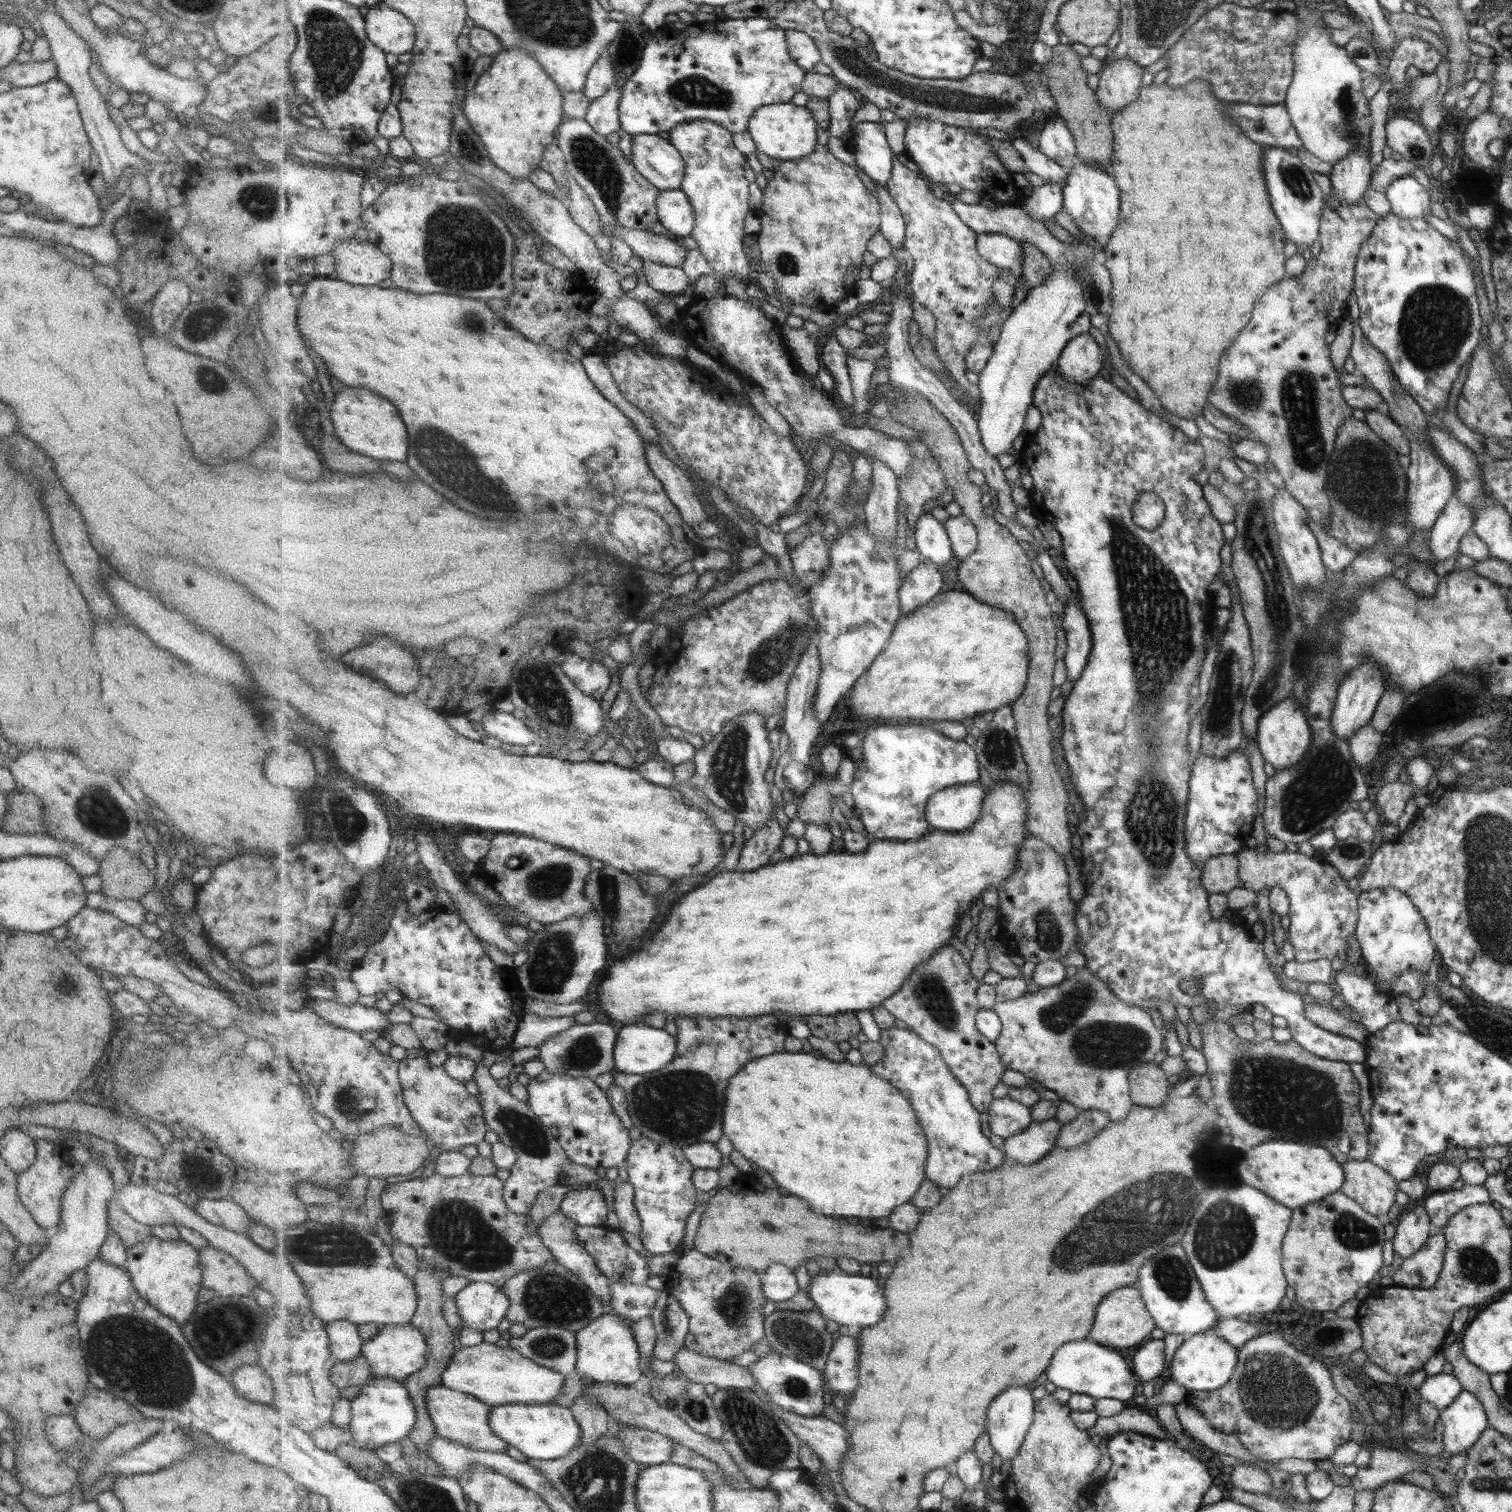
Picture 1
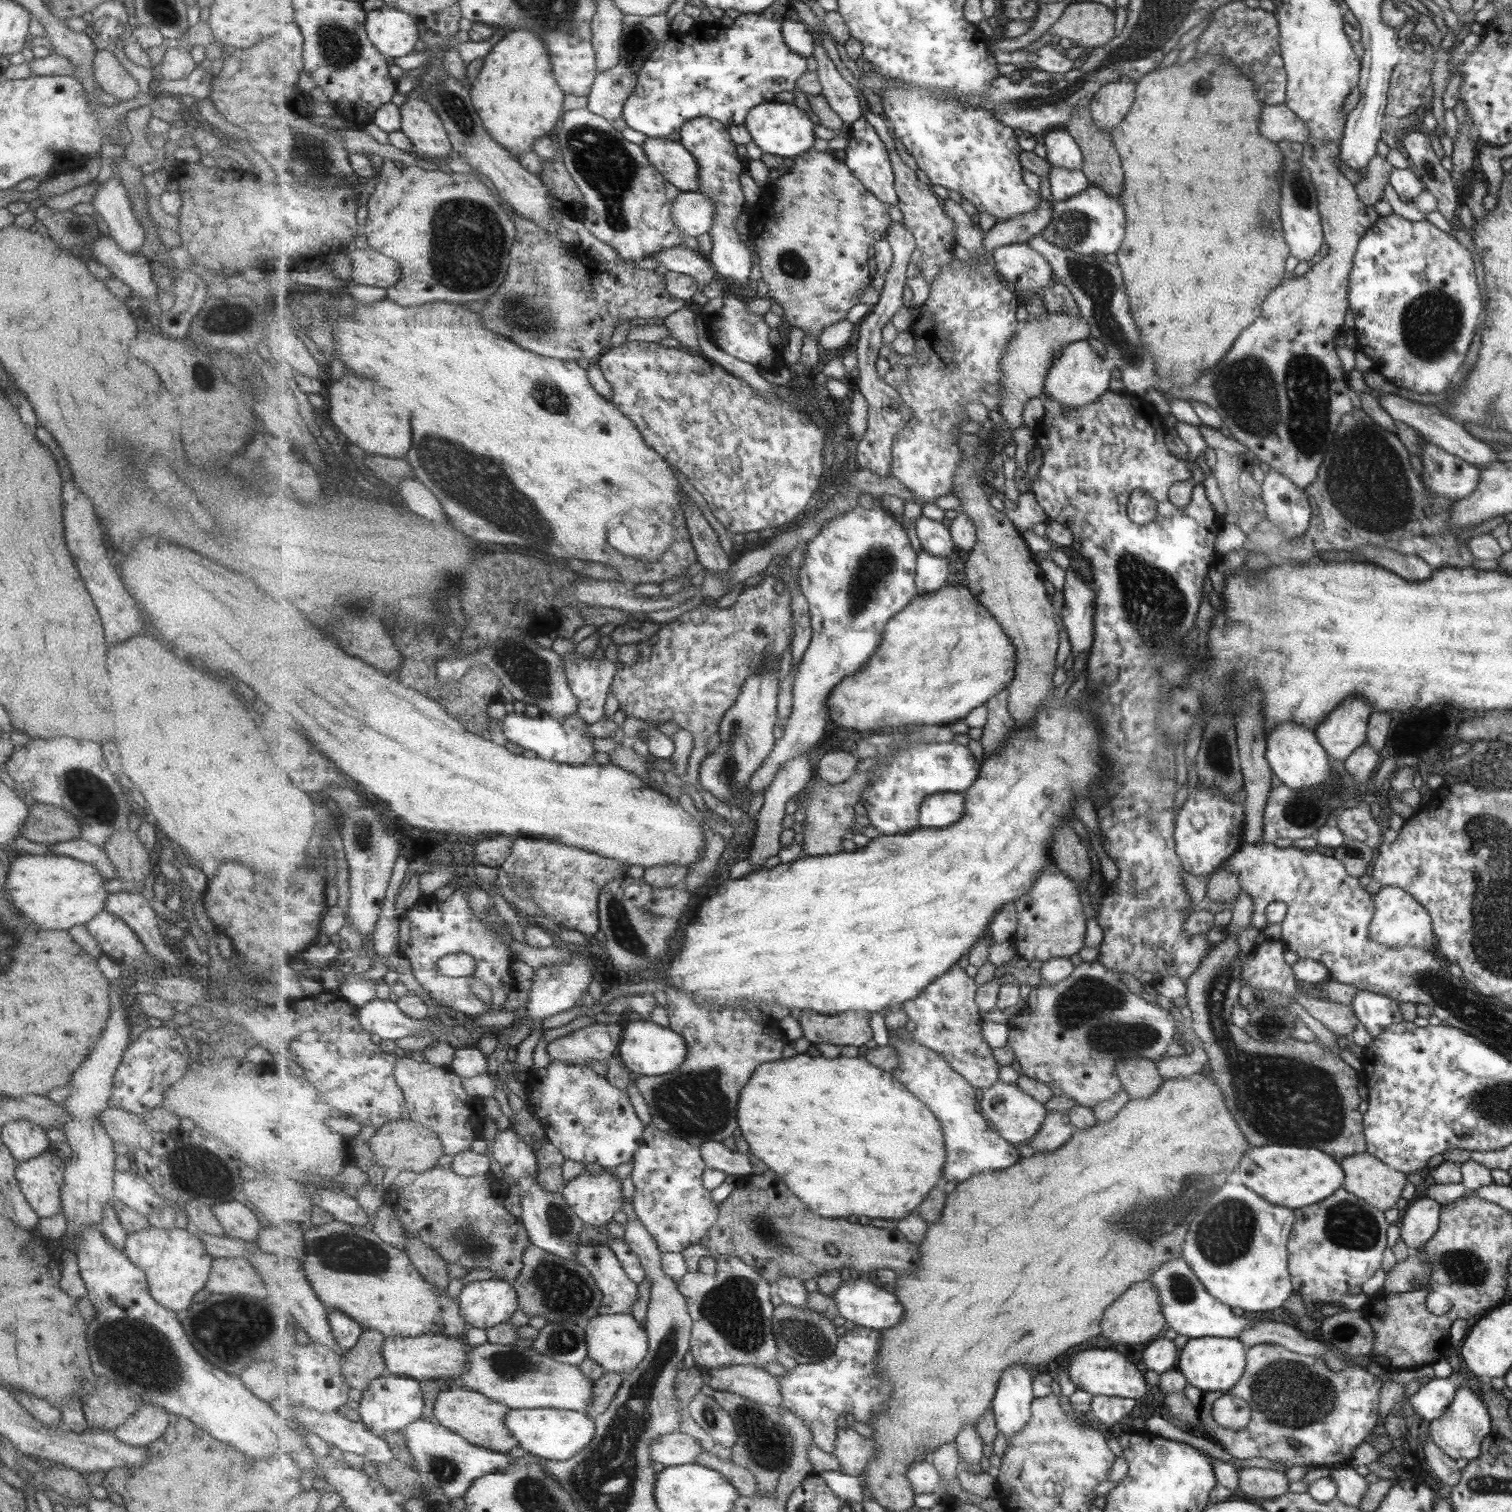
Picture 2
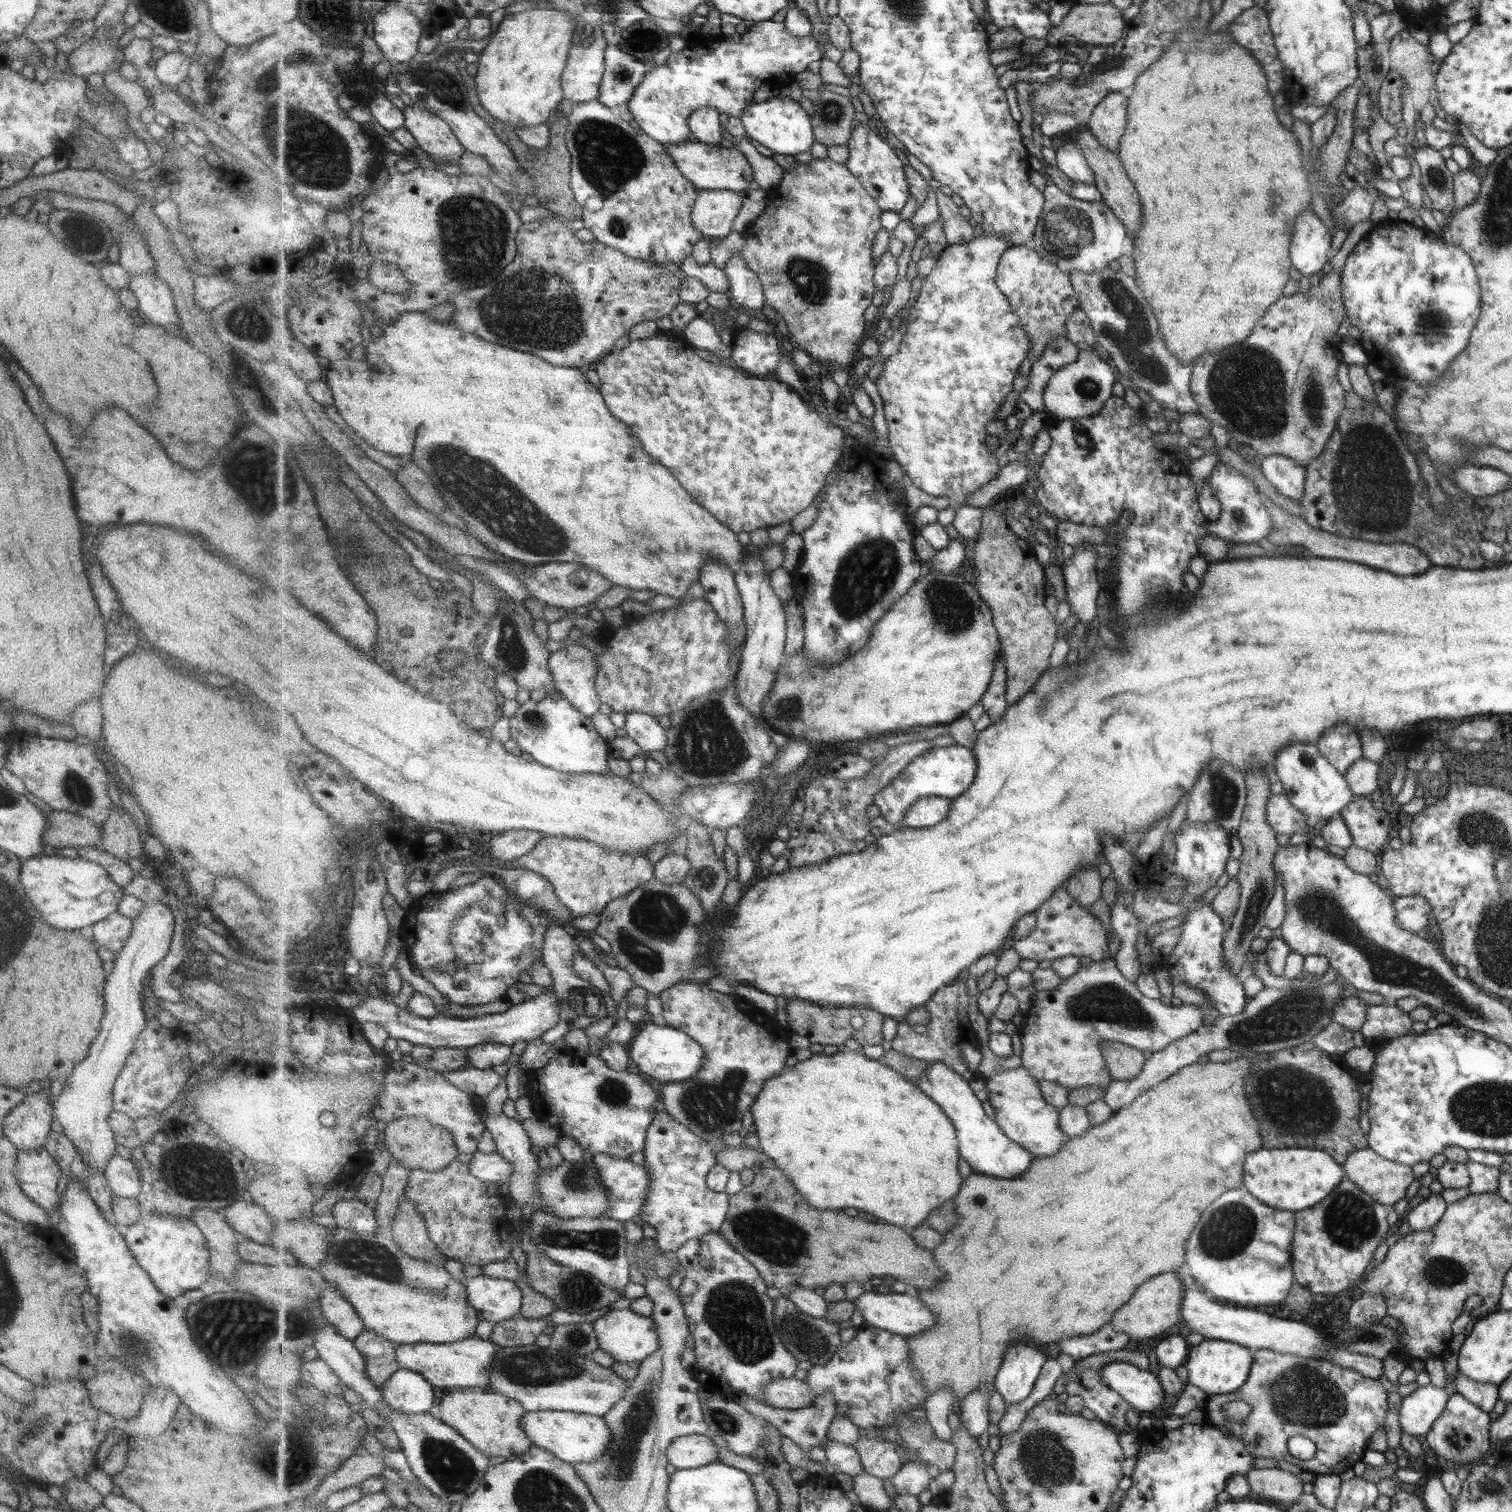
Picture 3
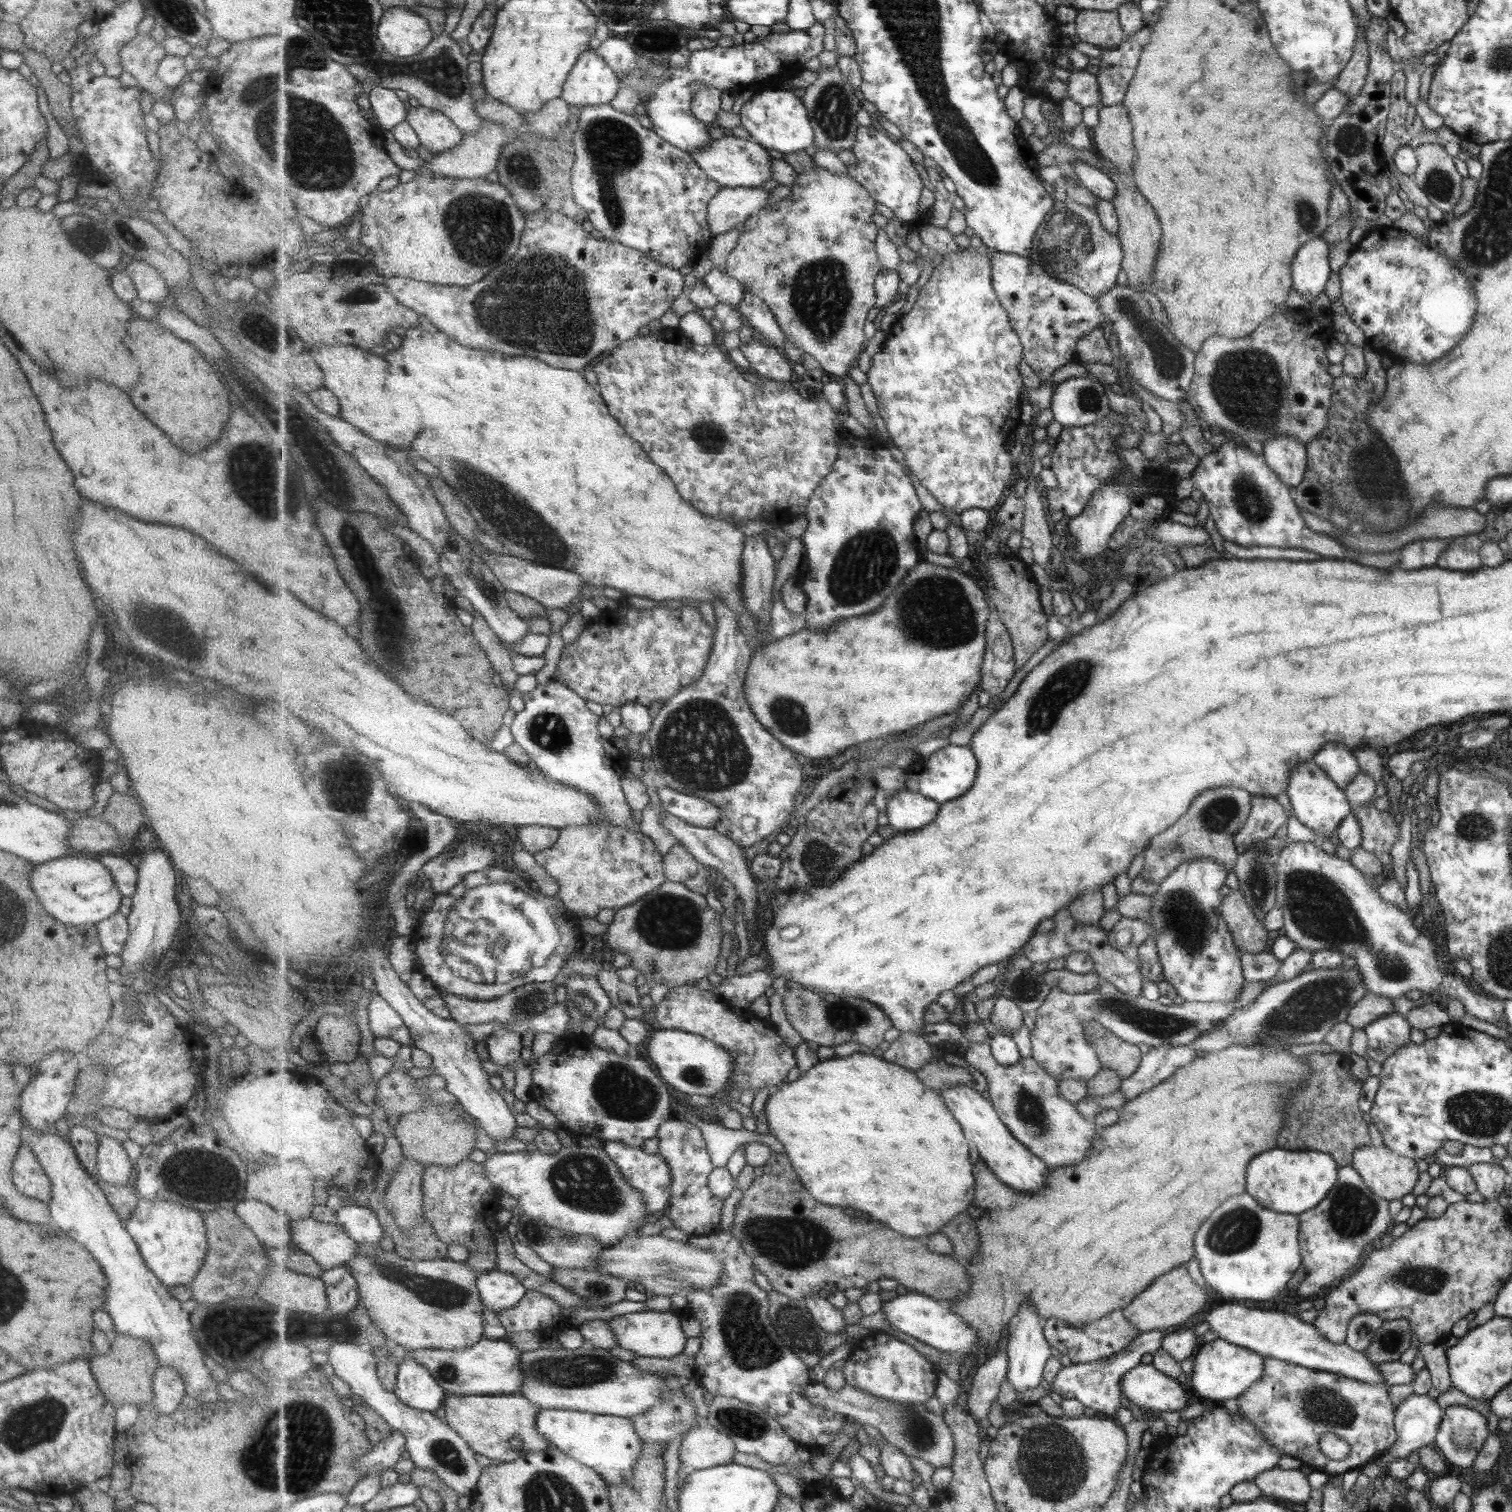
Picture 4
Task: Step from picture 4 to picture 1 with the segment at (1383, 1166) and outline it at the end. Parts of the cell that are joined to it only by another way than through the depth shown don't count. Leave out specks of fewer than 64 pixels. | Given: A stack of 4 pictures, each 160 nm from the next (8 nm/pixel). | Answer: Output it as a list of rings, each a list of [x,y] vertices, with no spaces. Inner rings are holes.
[[[1348,1161],[1341,1165],[1344,1170],[1344,1185],[1340,1192],[1352,1198],[1361,1208],[1371,1216],[1379,1217],[1379,1214],[1387,1214],[1393,1206],[1393,1194],[1397,1192],[1397,1186],[1393,1178],[1385,1170],[1373,1165],[1371,1161]]]

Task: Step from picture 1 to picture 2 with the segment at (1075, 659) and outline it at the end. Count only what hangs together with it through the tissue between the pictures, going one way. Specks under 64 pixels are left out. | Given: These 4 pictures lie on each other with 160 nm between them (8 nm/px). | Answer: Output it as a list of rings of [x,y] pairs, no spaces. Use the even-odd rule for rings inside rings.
[[[1068,568],[1067,572],[1061,622],[1066,627],[1073,656],[1079,656],[1092,647],[1095,593],[1075,571]]]

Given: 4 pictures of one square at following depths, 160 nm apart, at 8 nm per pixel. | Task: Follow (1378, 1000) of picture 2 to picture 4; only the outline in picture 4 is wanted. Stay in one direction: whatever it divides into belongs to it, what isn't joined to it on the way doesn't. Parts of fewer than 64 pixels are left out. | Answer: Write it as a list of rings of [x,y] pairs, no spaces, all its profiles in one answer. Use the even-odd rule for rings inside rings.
[[[1394,1011],[1377,1017],[1362,1028],[1367,1038],[1367,1056],[1381,1064],[1395,1049],[1410,1042],[1411,1029],[1406,1018]]]

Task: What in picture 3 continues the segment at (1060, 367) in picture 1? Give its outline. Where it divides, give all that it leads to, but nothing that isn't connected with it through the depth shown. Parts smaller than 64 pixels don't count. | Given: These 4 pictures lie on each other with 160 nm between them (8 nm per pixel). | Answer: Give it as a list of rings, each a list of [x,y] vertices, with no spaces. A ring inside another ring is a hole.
[[[1080,350],[1079,358],[1058,369],[1047,383],[1044,392],[1045,411],[1053,418],[1080,419],[1082,416],[1095,415],[1107,398],[1111,397],[1111,386],[1117,379],[1108,361],[1103,361],[1095,350]]]

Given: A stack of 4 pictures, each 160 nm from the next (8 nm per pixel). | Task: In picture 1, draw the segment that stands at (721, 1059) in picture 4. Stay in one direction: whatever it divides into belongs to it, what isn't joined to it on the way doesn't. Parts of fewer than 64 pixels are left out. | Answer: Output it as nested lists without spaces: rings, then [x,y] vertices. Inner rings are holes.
[[[643,1022],[624,1026],[618,1032],[614,1050],[615,1071],[634,1074],[654,1073],[676,1057],[678,1037]]]

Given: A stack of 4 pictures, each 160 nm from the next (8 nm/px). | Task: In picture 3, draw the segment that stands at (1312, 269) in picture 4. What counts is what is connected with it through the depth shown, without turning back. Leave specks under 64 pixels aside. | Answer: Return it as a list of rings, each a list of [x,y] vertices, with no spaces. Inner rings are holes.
[[[1311,208],[1301,211],[1295,220],[1289,243],[1293,268],[1305,276],[1315,274],[1327,261],[1327,250],[1330,250],[1327,228]]]

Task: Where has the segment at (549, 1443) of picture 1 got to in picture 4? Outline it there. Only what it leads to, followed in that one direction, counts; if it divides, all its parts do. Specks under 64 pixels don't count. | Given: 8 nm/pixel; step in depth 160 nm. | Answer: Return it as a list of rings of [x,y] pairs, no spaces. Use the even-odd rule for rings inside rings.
[[[540,1409],[536,1427],[552,1446],[581,1461],[581,1464],[596,1469],[609,1485],[626,1483],[642,1455],[643,1441],[630,1418],[575,1410]]]

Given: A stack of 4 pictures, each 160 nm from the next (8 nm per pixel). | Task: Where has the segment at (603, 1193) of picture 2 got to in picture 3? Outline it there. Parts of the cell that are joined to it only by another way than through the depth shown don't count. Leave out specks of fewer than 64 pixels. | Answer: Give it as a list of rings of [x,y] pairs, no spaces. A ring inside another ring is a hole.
[[[607,1154],[593,1157],[601,1183],[611,1199],[609,1218],[623,1223],[638,1222],[642,1208],[647,1204],[651,1184],[647,1166],[638,1166],[630,1160],[617,1159]]]

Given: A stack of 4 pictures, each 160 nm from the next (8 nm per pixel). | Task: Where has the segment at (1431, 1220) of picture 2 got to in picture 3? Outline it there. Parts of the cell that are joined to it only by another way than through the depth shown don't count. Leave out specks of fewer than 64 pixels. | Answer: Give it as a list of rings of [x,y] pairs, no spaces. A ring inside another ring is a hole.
[[[1431,1194],[1407,1214],[1409,1228],[1412,1232],[1429,1231],[1441,1219],[1445,1207],[1441,1194]]]

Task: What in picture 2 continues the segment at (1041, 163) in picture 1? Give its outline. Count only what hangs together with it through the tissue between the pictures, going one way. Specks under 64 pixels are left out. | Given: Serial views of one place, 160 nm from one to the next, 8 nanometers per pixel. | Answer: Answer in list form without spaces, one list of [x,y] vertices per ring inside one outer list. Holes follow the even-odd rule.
[[[1052,166],[1048,174],[1052,196],[1057,201],[1068,200],[1085,190],[1089,184],[1081,169],[1066,169]]]

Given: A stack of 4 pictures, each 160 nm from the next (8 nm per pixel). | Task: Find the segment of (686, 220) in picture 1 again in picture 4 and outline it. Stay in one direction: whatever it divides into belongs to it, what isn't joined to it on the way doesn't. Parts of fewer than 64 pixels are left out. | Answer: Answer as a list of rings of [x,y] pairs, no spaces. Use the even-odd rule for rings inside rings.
[[[721,188],[709,202],[709,227],[715,237],[725,237],[767,205],[771,190],[761,188]]]

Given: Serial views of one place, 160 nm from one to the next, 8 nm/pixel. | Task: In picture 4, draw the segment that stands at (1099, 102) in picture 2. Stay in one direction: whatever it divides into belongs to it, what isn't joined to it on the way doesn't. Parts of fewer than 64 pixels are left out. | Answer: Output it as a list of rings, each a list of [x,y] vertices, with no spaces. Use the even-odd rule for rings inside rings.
[[[1122,103],[1098,109],[1098,124],[1093,132],[1097,154],[1111,161],[1121,172],[1131,174],[1136,156],[1132,143],[1132,124]]]

